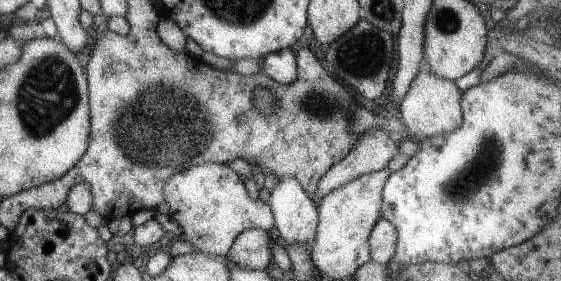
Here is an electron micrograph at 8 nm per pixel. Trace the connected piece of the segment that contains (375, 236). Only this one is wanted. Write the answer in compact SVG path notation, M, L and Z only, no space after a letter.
M378 219L369 238L371 261L388 265L396 253L396 243L398 243L398 229L388 219Z

